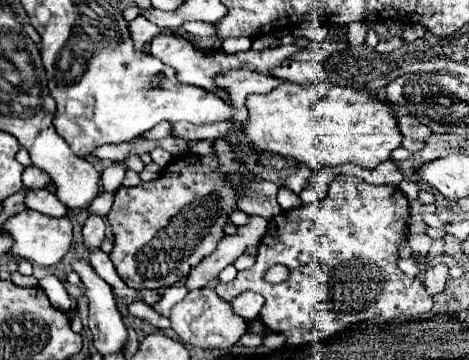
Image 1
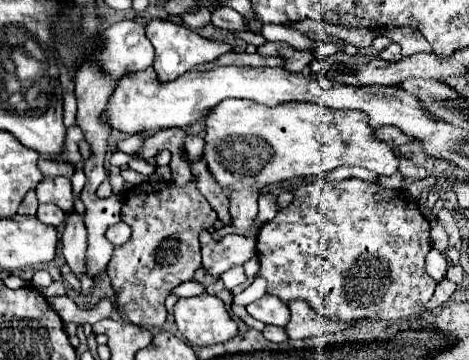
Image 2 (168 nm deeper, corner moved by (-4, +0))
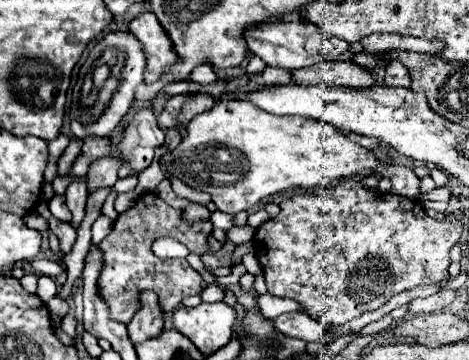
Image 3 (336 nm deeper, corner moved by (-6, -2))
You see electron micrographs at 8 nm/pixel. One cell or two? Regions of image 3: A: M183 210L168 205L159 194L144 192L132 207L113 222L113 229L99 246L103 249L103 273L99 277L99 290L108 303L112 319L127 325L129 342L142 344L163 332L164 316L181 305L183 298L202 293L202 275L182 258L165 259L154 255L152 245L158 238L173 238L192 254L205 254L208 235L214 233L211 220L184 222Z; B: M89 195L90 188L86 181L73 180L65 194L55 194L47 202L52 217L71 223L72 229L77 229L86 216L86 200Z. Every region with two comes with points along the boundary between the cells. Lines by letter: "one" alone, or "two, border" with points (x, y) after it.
A: two, border (164, 315), (156, 304), (156, 295), (145, 290), (139, 296), (141, 308), (126, 324)
B: two, border (65, 194), (66, 205), (71, 214), (71, 222)

